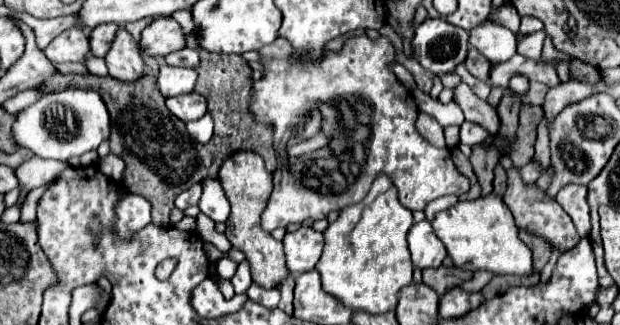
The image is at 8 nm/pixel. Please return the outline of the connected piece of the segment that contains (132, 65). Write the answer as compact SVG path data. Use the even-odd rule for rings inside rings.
M124 27L116 31L110 51L106 53L106 65L110 75L122 81L136 81L146 71L144 61L140 57L138 43Z

